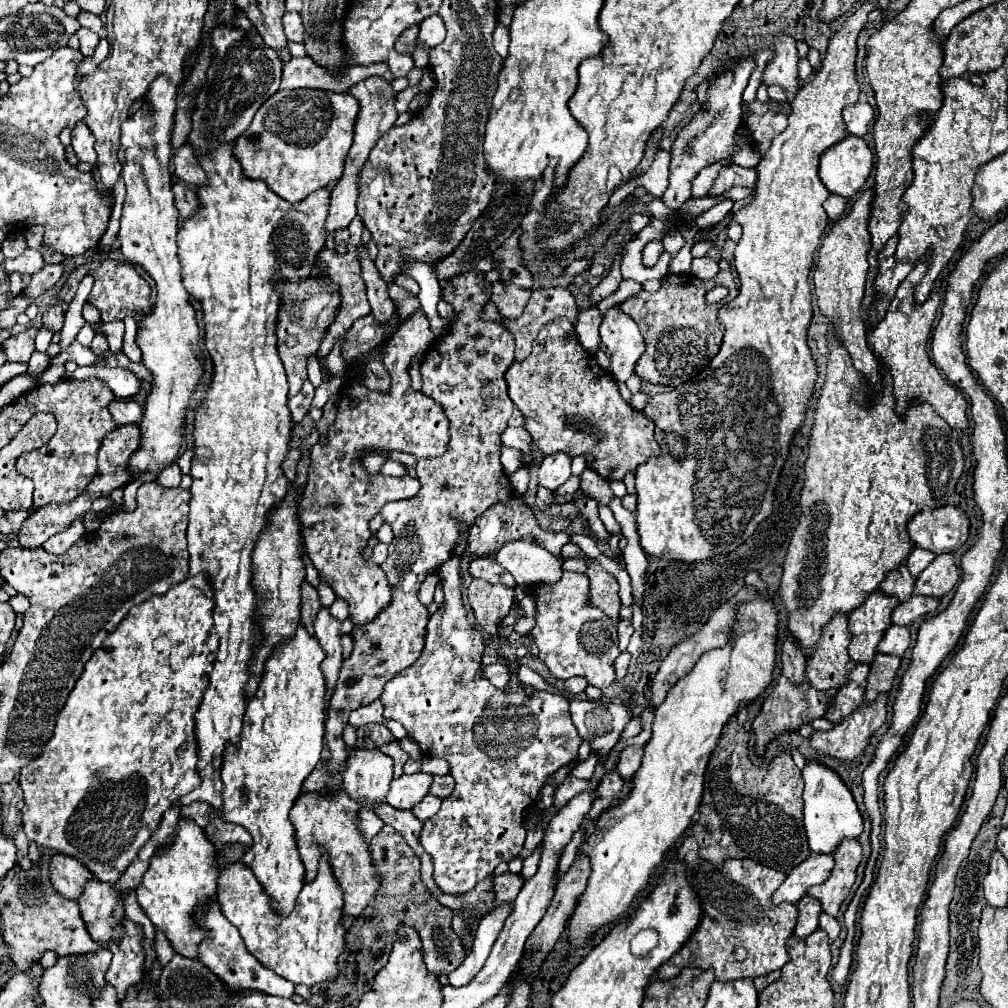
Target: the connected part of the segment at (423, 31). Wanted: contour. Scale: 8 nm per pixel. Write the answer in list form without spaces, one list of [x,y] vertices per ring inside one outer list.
[[[436,14],[428,16],[426,20],[422,20],[418,24],[418,38],[416,38],[416,42],[422,42],[422,44],[426,44],[426,46],[432,48],[432,46],[440,44],[444,40],[444,36],[446,36],[444,22]]]

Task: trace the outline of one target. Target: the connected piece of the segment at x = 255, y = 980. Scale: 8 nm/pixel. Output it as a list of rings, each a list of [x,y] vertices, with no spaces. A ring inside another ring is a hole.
[[[212,904],[212,908],[208,908],[208,916],[204,916],[204,920],[200,920],[200,924],[204,924],[204,928],[208,928],[208,936],[200,942],[198,948],[198,958],[234,992],[238,990],[260,990],[272,996],[292,996],[294,994],[294,984],[288,984],[288,980],[284,980],[282,976],[276,976],[276,972],[264,968],[246,948],[244,948],[244,940],[240,936],[240,932],[236,930],[236,926],[232,926],[226,916],[220,912],[218,904]]]

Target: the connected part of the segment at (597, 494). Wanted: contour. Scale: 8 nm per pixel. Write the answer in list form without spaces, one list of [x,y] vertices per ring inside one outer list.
[[[586,468],[580,478],[582,478],[582,486],[580,486],[580,488],[582,488],[586,494],[590,494],[594,500],[598,500],[598,502],[602,502],[602,504],[608,504],[608,502],[610,502],[612,490],[610,490],[610,486],[608,486],[608,480],[604,480],[602,476],[598,476],[598,474],[592,472],[590,468]]]

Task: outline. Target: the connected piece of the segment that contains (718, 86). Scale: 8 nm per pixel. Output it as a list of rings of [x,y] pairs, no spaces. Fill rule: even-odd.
[[[744,52],[740,58],[732,58],[726,60],[726,64],[716,64],[714,74],[708,78],[710,86],[708,86],[708,100],[698,108],[698,112],[694,114],[694,118],[690,120],[688,126],[684,126],[674,144],[672,144],[672,162],[670,162],[670,178],[668,178],[668,188],[662,194],[662,200],[668,208],[678,210],[692,194],[690,194],[690,182],[694,180],[694,176],[708,164],[714,164],[722,158],[732,158],[734,164],[740,166],[756,166],[760,162],[760,154],[746,146],[740,152],[736,152],[736,144],[734,144],[734,134],[740,126],[740,102],[742,102],[742,92],[750,80],[750,74],[754,72],[756,62],[754,62],[754,54],[752,52]]]

